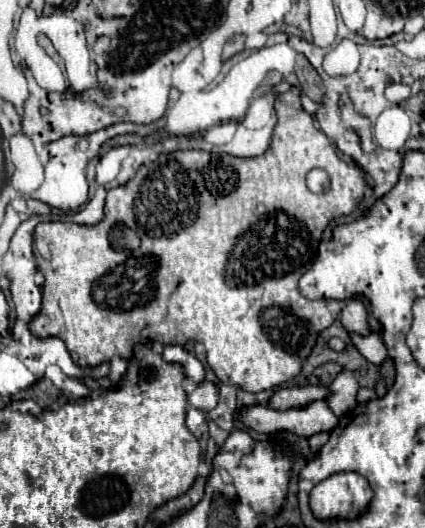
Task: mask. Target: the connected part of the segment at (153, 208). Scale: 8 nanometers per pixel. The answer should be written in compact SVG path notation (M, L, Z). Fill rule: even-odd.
M287 91L277 95L275 111L277 125L271 147L259 157L241 159L197 149L163 153L153 163L141 165L129 183L109 191L105 215L99 223L39 223L35 237L47 243L51 259L43 259L35 249L37 267L45 283L41 309L29 325L31 333L35 337L53 335L63 339L69 353L77 357L79 367L95 367L103 361L111 361L115 355L131 357L133 343L141 341L141 337L149 337L165 345L181 345L191 339L201 341L217 379L245 391L257 393L271 389L299 375L301 363L309 357L315 339L337 319L345 301L305 299L297 291L297 281L311 267L329 219L349 215L357 209L367 183L363 169L341 161L329 137L315 129L313 117L303 111L297 93ZM315 167L325 169L331 179L329 191L319 195L311 193L305 185L305 175ZM119 223L137 231L141 239L137 251L119 247L119 241L123 241L115 237ZM143 257L157 257L153 273L143 275ZM269 307L273 307L271 327L261 321L263 311Z

